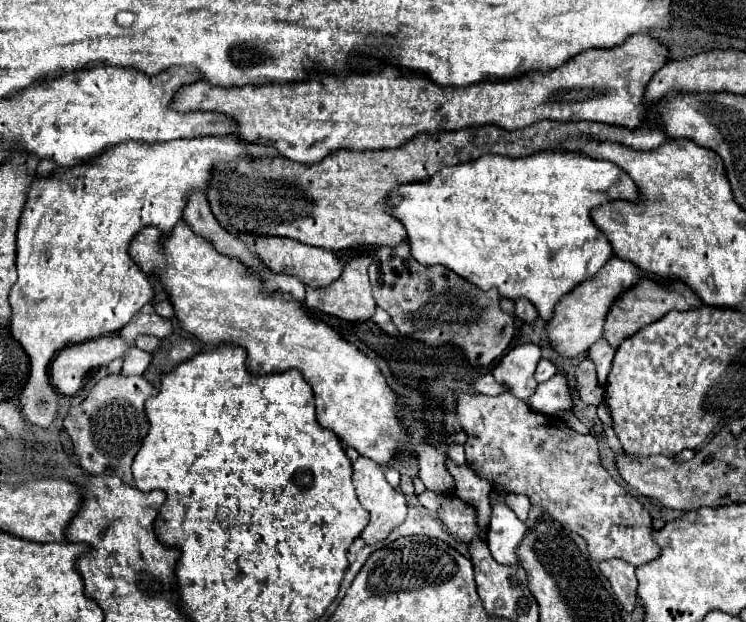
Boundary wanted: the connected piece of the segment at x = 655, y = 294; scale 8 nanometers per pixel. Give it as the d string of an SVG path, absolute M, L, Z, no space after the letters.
M641 278L637 280L629 290L621 292L621 296L611 304L607 318L605 318L605 330L603 336L605 340L617 348L625 338L629 338L633 332L637 332L639 328L659 320L661 316L665 316L669 310L689 310L689 308L699 308L701 300L695 302L695 292L689 286L683 284L667 284L661 286L649 278Z

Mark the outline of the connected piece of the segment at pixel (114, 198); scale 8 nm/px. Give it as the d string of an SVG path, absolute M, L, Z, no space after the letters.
M205 136L193 140L169 140L163 144L121 142L93 160L75 168L57 168L49 178L33 178L25 208L19 218L19 280L11 288L11 334L29 356L29 380L19 396L19 408L25 418L41 428L49 428L59 410L59 394L49 380L49 364L59 350L71 344L87 342L121 330L151 298L153 282L147 280L131 256L129 244L143 226L157 226L161 232L173 230L183 218L189 190L205 190L213 166L223 160L249 158L235 136Z

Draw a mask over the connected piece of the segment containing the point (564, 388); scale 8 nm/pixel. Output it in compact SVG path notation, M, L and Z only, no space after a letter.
M555 374L551 380L537 386L535 394L529 398L529 408L543 414L559 414L573 410L569 382L563 374Z

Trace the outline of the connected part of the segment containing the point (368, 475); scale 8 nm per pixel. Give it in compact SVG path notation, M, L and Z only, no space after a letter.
M359 456L359 458L355 460L355 464L353 464L353 486L355 486L355 490L357 490L359 502L361 502L363 508L371 514L369 524L367 524L365 530L361 532L361 538L363 538L367 544L375 544L375 542L387 538L387 536L405 520L405 516L407 516L405 496L403 496L399 490L391 488L391 486L387 484L385 476L383 476L383 468L381 468L377 462L373 462L373 460L365 458L365 456Z

